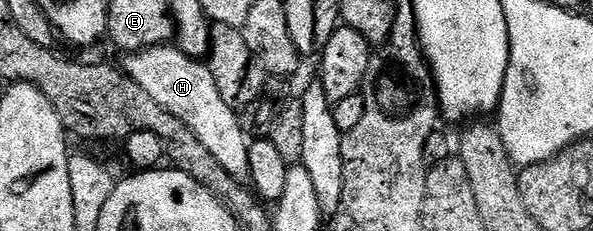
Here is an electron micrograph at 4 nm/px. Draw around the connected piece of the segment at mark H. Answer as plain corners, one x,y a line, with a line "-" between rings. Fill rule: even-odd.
176,46
148,48
144,52
132,52
125,57
124,71
132,77
164,110
176,114
180,122
184,122
208,146
208,154
228,170
236,179
245,181
249,177
248,150
250,140
240,119
239,113
234,112
220,98
220,90
216,90
216,78
212,78
209,67
201,60
188,58

